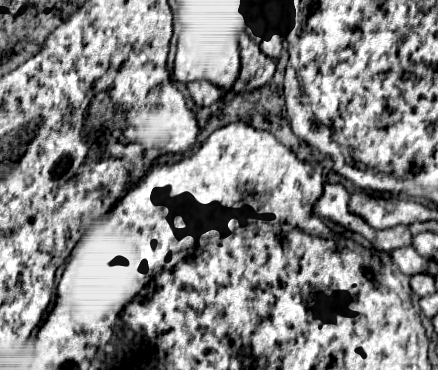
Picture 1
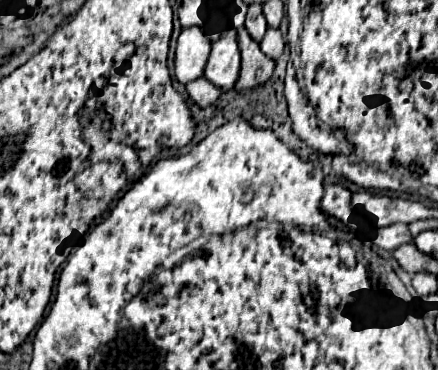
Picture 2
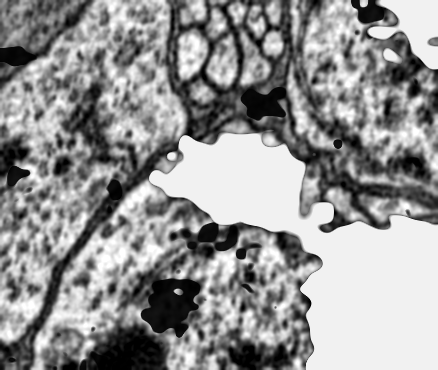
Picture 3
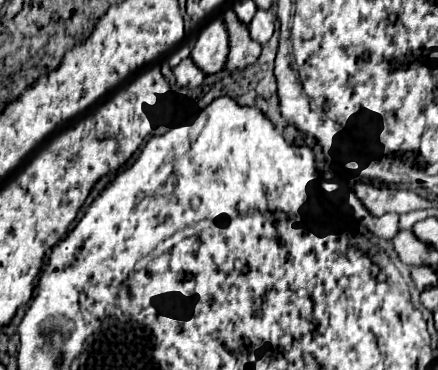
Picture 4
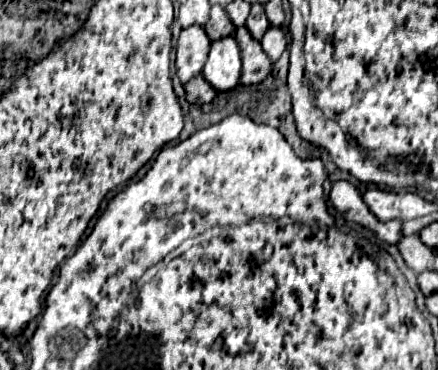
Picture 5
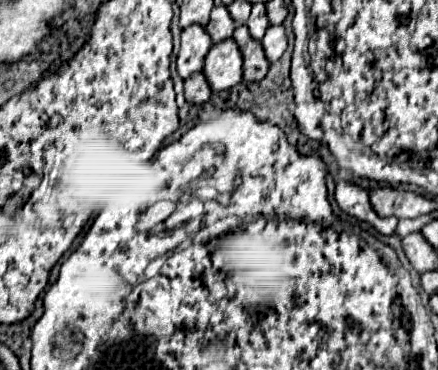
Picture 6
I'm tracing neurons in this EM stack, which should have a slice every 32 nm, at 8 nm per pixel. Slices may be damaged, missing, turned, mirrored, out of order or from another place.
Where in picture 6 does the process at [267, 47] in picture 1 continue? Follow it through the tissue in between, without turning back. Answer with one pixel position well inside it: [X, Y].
[275, 43]

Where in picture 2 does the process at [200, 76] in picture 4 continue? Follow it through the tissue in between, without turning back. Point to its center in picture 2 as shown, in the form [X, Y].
[202, 92]

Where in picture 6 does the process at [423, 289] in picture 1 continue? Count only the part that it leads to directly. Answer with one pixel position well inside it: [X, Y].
[433, 282]

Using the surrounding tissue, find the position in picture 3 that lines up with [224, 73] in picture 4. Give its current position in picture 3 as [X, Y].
[237, 91]

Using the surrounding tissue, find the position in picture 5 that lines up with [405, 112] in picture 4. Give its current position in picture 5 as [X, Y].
[409, 117]

